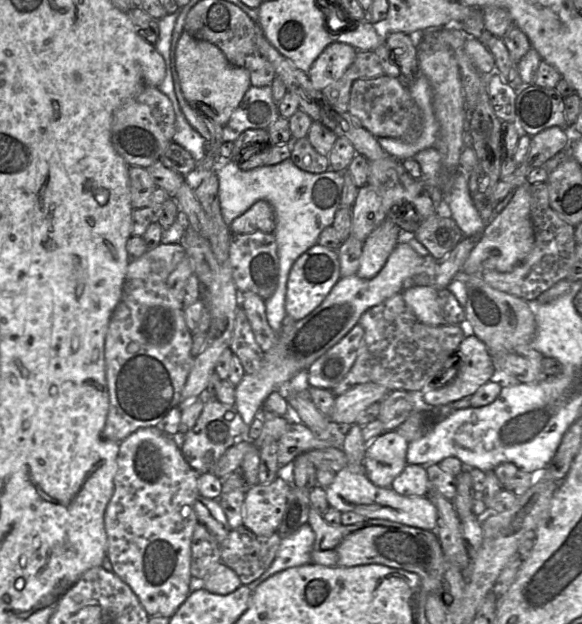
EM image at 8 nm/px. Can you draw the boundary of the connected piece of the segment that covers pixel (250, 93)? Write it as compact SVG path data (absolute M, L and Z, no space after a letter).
M250 86L241 102L222 128L221 140L235 142L247 129L267 129L279 118L272 86Z

